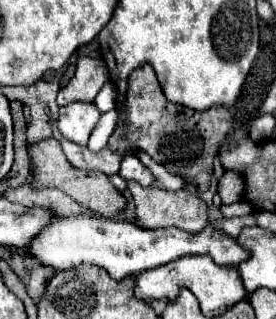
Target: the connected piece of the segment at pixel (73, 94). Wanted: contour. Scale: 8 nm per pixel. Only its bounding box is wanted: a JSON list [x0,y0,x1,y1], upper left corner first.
[57,56,111,106]

